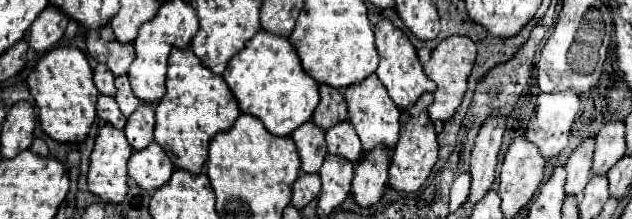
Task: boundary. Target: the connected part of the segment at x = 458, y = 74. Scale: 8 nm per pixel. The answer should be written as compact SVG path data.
M450 35L450 37L442 39L438 43L438 47L432 51L430 61L424 65L424 73L438 85L438 89L434 93L434 101L428 107L428 115L432 121L448 121L454 115L454 111L458 109L458 105L462 103L462 97L466 93L468 75L470 75L474 61L476 61L476 45L466 35Z

